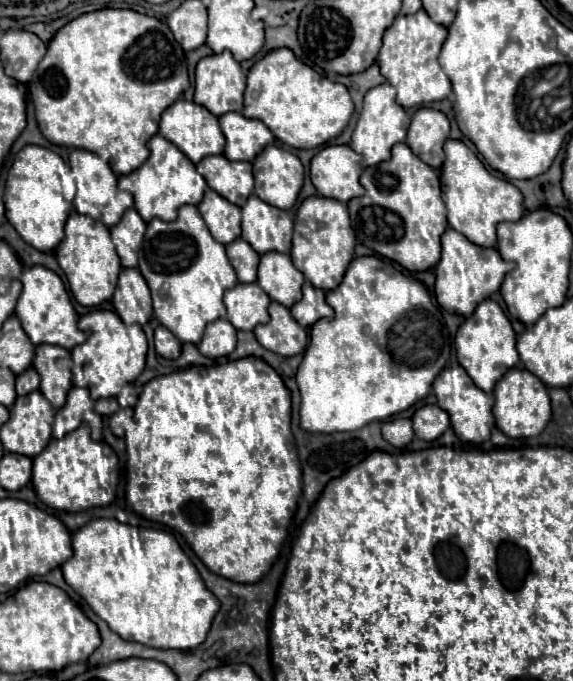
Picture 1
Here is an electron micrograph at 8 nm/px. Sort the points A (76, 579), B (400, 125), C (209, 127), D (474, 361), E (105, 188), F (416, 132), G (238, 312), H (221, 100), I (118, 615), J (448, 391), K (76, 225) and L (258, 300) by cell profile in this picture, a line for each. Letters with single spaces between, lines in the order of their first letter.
A I
B
C
D
E
F
G L
H
J
K

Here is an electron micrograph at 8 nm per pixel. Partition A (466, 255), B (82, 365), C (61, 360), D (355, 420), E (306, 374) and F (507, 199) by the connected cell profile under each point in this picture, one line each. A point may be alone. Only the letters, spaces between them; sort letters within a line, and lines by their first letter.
A
B
C
D E
F

